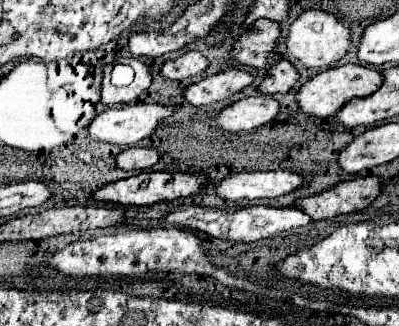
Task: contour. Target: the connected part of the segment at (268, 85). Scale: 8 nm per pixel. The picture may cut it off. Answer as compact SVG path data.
M280 60L276 66L270 68L270 74L260 84L260 92L264 92L264 94L276 94L276 92L286 94L294 88L298 78L300 78L300 74L294 68L294 64L288 60Z

